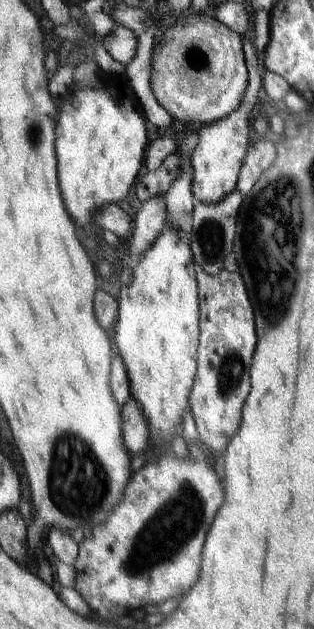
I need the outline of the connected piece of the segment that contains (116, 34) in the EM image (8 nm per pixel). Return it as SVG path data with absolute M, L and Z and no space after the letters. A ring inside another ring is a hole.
M114 26L104 37L103 46L114 61L127 66L137 52L136 34L124 26Z

